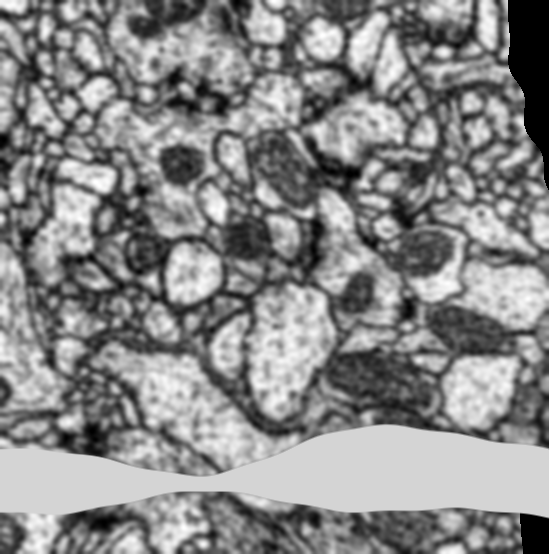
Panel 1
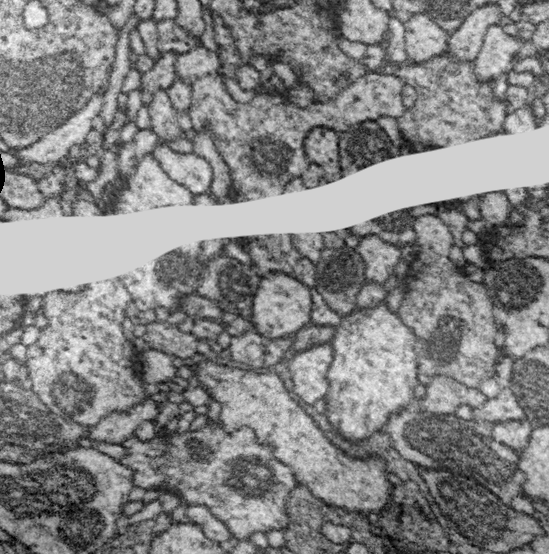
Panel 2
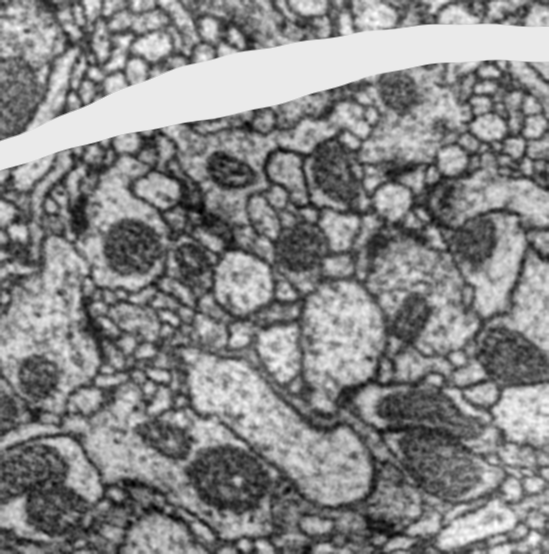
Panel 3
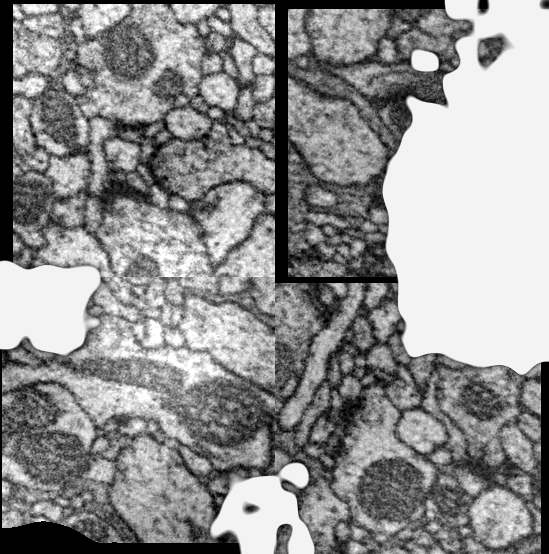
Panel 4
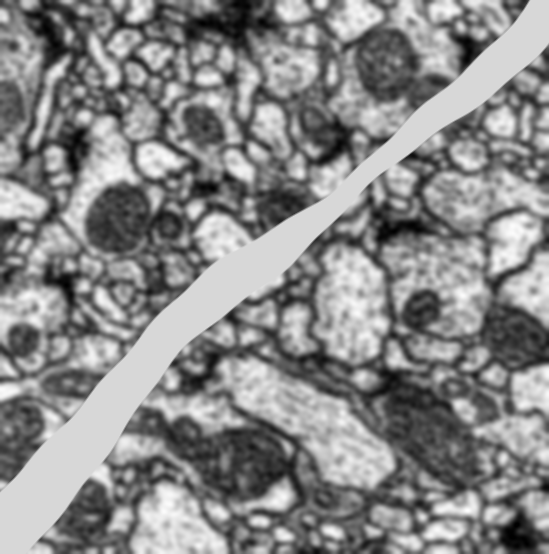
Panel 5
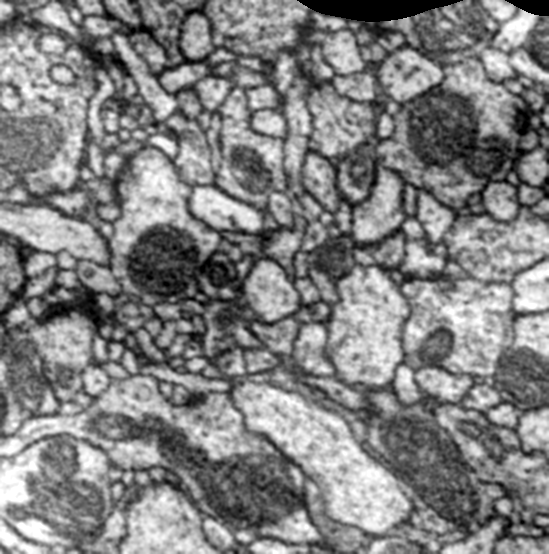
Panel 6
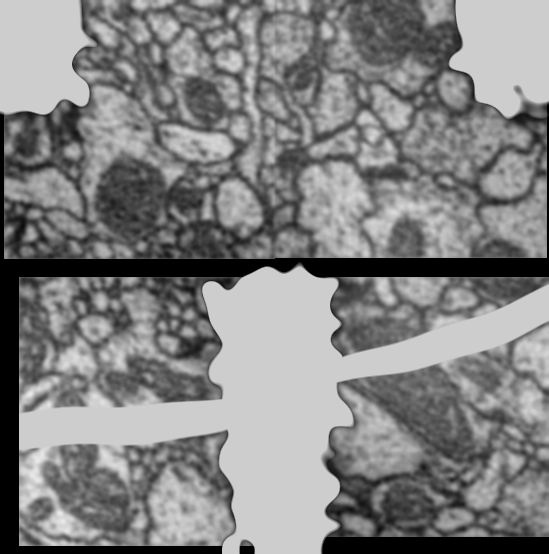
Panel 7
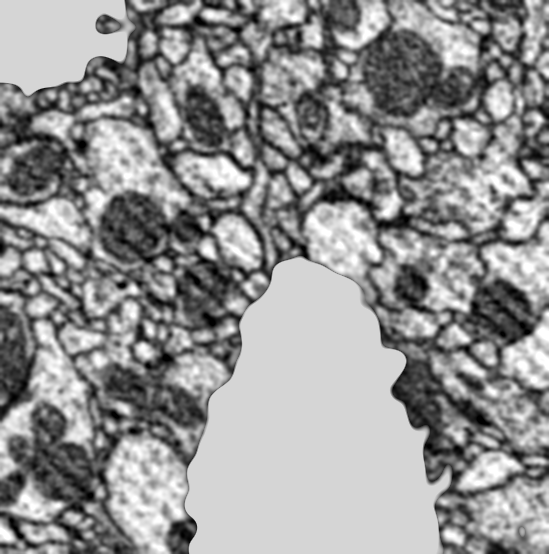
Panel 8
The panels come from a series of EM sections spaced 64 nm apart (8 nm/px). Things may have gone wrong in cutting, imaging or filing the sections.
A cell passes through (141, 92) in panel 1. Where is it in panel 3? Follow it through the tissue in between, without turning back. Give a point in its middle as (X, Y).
(204, 54)

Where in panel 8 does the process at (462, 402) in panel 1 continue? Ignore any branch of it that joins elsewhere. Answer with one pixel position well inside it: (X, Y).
(540, 362)

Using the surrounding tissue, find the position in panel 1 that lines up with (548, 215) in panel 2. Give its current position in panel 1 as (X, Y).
(447, 178)

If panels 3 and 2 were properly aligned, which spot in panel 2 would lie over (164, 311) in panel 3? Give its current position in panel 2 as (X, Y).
(202, 335)

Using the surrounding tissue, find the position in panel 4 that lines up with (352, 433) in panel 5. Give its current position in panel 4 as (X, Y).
(348, 128)

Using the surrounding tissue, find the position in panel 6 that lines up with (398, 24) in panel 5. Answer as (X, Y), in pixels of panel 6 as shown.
(457, 90)

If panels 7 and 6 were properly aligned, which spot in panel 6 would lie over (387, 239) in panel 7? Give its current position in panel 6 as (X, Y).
(419, 338)

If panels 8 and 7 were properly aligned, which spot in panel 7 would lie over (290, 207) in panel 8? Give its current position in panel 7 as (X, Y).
(281, 161)

